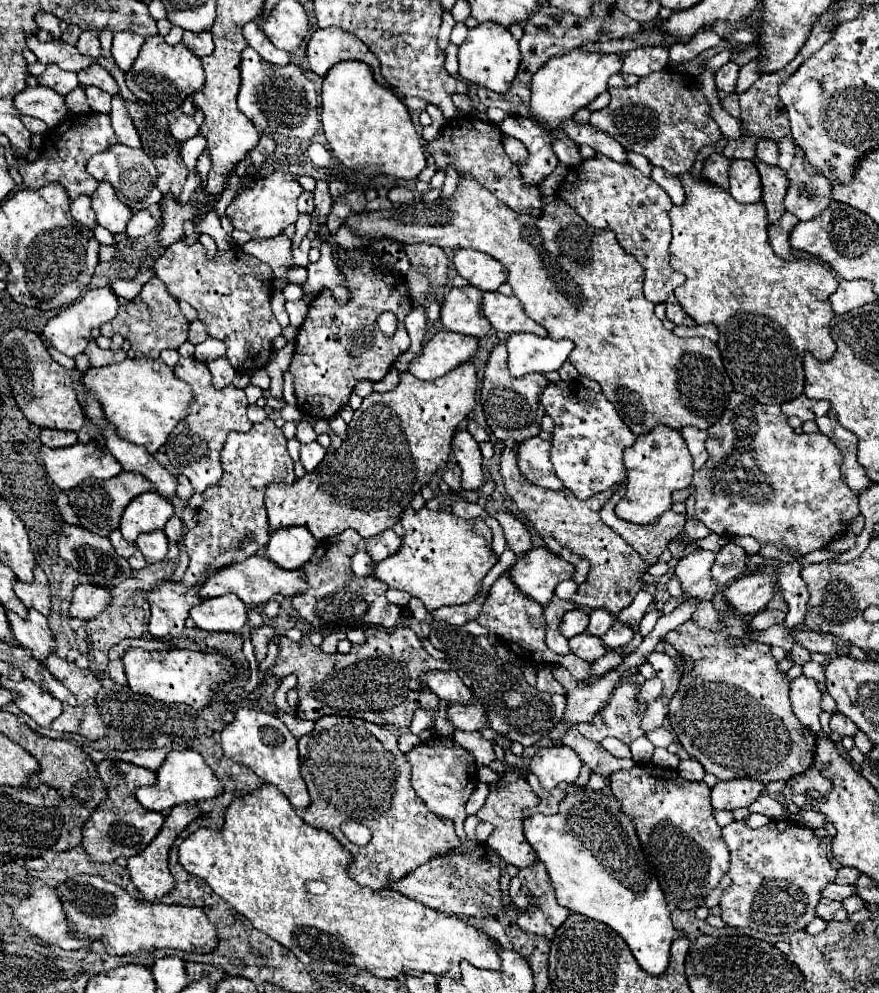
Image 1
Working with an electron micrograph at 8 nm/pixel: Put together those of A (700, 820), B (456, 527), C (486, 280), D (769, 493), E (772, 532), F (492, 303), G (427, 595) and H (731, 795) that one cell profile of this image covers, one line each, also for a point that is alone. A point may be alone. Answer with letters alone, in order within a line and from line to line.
A
B G
C
D E
F
H

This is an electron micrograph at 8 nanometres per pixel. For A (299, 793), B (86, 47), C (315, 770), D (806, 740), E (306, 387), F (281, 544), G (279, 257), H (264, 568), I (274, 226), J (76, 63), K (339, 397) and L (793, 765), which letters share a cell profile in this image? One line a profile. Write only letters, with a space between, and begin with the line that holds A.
A
B
C
D L
E K
F
G
H
I
J

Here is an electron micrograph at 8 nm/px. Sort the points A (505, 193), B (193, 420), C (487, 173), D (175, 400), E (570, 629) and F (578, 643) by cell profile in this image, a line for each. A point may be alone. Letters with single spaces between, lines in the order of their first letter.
A C
B
D
E
F

